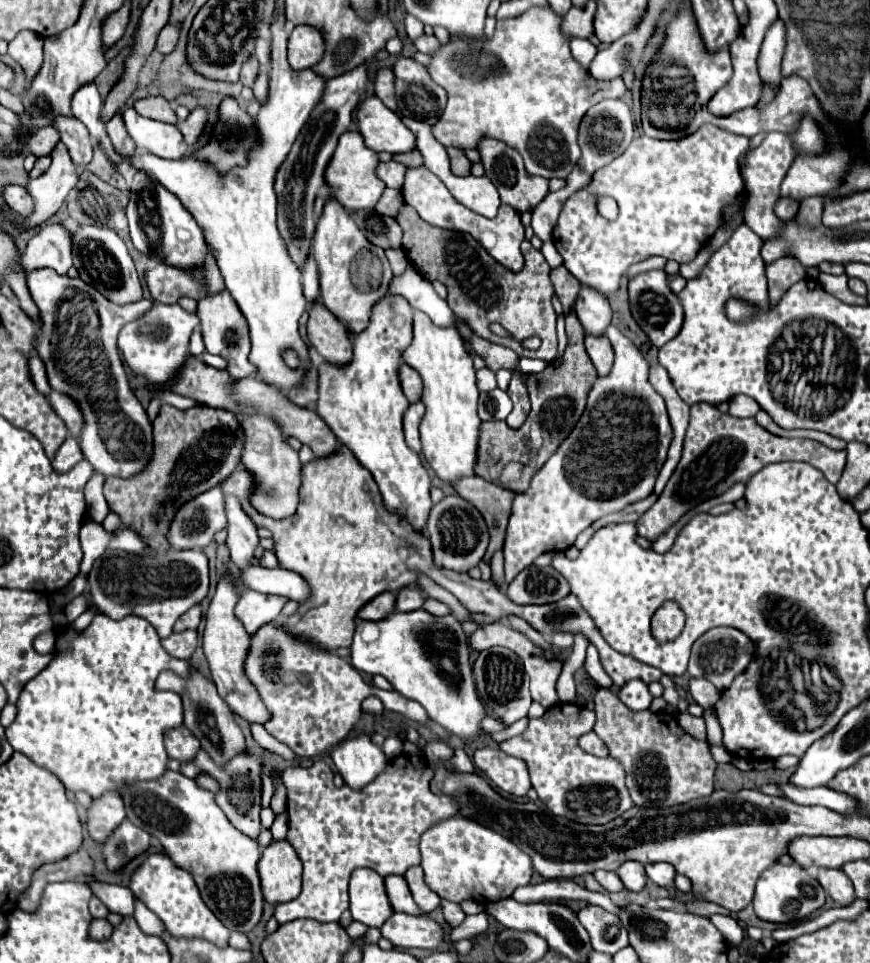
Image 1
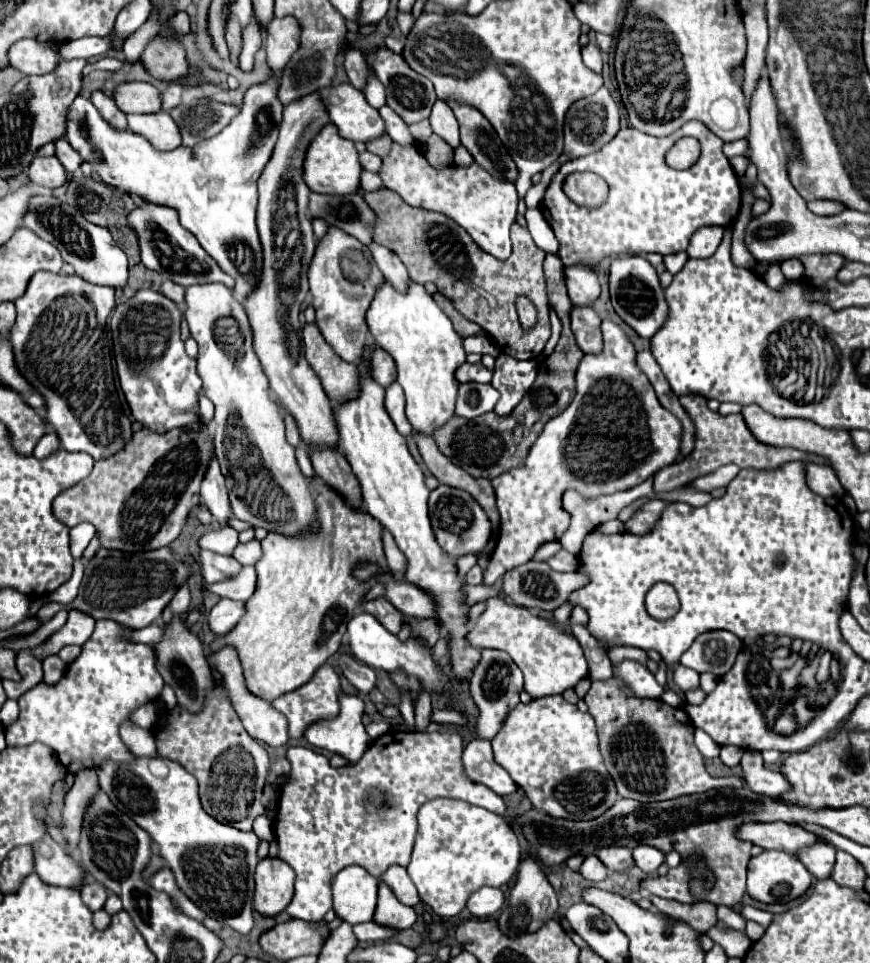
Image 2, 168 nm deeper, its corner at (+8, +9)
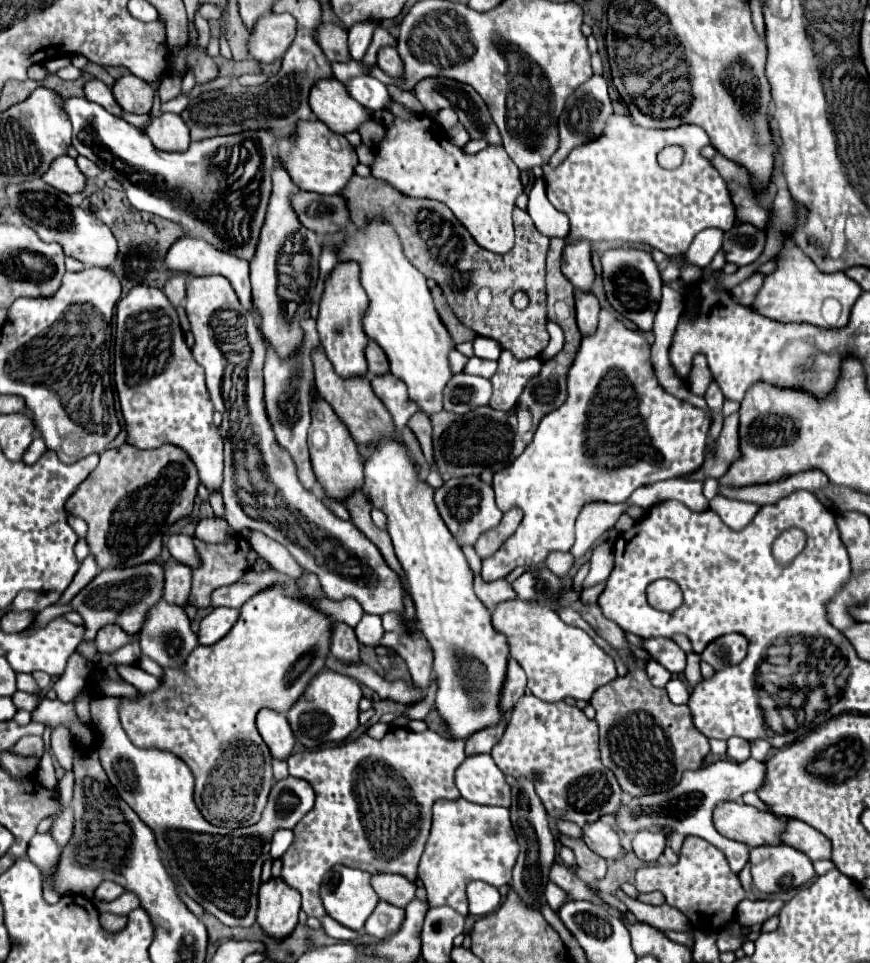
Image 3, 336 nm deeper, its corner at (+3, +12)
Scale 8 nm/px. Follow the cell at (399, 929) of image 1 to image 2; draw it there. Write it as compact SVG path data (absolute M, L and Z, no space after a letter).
M369 921L369 923L355 925L355 927L353 927L353 933L355 933L355 937L357 937L359 943L369 943L369 941L389 939L389 937L393 937L397 931L393 931L393 929L389 929L389 927L381 927L381 925Z

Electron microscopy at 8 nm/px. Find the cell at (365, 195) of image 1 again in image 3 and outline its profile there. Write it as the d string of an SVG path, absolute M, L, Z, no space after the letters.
M316 118L296 124L296 142L292 146L290 136L280 138L278 158L284 162L290 178L294 184L298 184L300 190L322 194L340 194L358 166L356 148L344 136L330 132L330 128L326 128L326 124Z

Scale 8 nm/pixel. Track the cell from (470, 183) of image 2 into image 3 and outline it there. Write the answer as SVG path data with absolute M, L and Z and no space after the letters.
M414 116L412 120L396 118L376 150L372 176L388 182L404 196L444 202L472 238L494 254L506 254L514 246L512 210L524 188L520 170L504 148L488 146L468 156L462 148L454 146L438 122L432 122L428 116Z

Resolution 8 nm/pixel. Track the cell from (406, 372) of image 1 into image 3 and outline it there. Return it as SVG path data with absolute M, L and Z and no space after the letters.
M370 340L366 346L366 360L368 360L368 376L382 376L390 372L390 364L386 360L386 354L382 352L382 348Z

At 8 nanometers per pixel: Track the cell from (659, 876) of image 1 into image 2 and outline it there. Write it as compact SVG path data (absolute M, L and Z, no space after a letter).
M637 845L633 849L633 859L635 859L635 865L639 869L643 869L645 873L655 873L659 869L659 865L665 861L665 855L657 847Z

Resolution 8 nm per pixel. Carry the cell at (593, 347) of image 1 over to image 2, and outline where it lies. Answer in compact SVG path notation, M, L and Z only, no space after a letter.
M573 307L571 329L583 353L601 351L601 317L593 307Z

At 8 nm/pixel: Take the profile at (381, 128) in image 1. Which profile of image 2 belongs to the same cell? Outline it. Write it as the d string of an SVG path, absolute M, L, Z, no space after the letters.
M351 83L325 87L319 97L341 137L365 143L385 133L385 123L381 123L379 111L373 109L363 93Z

